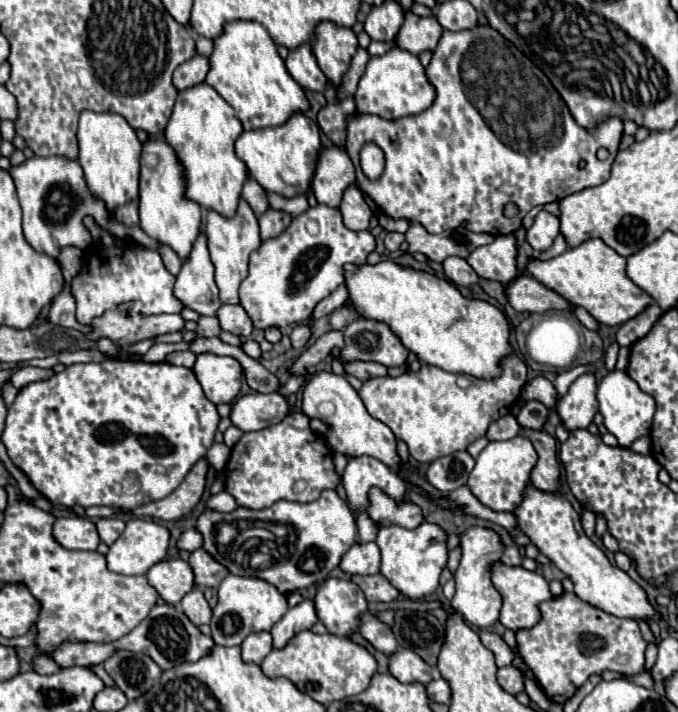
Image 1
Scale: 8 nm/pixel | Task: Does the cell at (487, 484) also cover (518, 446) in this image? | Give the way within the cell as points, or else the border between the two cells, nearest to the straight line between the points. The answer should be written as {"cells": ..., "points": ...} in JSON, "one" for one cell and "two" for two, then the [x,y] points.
{"cells":"one","points":[[489,463]]}

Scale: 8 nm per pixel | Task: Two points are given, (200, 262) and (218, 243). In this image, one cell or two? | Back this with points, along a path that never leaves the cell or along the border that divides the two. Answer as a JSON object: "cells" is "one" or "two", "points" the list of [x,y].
{"cells":"two","points":[[201,229],[204,230],[207,238],[211,261],[215,266],[215,283],[219,288],[219,297],[224,304]]}

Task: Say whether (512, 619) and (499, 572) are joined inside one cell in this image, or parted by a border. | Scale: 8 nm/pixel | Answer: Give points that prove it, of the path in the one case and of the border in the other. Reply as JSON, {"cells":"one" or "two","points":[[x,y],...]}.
{"cells":"one","points":[[506,601]]}

